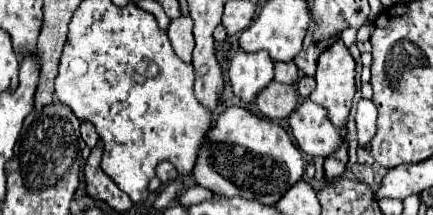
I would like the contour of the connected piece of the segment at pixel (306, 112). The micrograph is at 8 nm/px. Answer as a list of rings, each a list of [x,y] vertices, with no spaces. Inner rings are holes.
[[[310,99],[302,101],[292,111],[288,123],[298,149],[312,157],[328,157],[342,143],[340,129],[330,123],[326,109]]]

